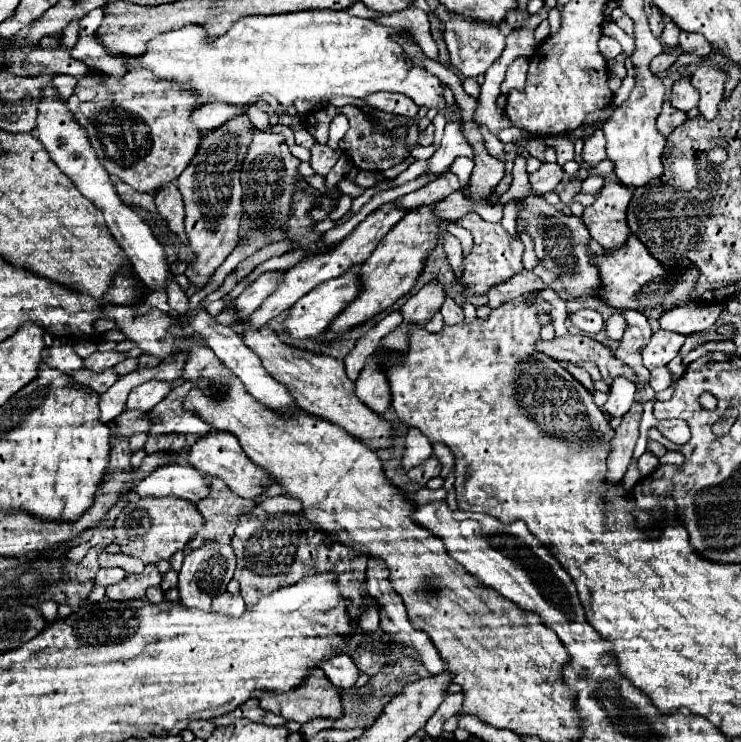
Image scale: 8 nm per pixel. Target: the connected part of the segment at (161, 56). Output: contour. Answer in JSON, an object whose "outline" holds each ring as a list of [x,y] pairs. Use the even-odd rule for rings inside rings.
{"outline":[[[297,11],[285,15],[239,19],[223,37],[211,43],[207,41],[207,33],[203,27],[185,25],[183,29],[157,35],[153,41],[149,41],[149,49],[145,55],[127,57],[125,61],[129,67],[141,65],[145,69],[151,69],[161,79],[189,83],[195,91],[195,97],[209,103],[225,101],[233,105],[247,105],[261,95],[271,95],[281,105],[291,107],[295,99],[327,99],[333,95],[367,97],[377,91],[391,91],[411,97],[419,107],[437,107],[439,111],[445,111],[445,115],[449,115],[449,109],[445,109],[439,79],[421,65],[413,63],[405,49],[395,41],[395,35],[415,41],[409,29],[385,27],[371,19],[353,17],[347,11]]]}

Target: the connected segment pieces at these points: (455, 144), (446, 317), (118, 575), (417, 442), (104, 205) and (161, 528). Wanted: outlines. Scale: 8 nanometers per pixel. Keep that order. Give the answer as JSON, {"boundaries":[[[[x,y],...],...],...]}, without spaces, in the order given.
{"boundaries":[[[[447,119],[443,141],[441,141],[437,153],[429,159],[429,171],[427,173],[441,173],[445,167],[449,167],[461,155],[469,157],[469,159],[475,157],[471,145],[461,135],[459,119]]],[[[445,299],[443,307],[441,307],[441,315],[443,315],[443,323],[445,325],[455,325],[463,321],[463,309],[453,301],[453,299]]],[[[99,569],[97,575],[93,577],[93,583],[101,585],[101,587],[109,587],[109,585],[123,581],[123,577],[125,577],[123,569]]],[[[421,433],[417,435],[417,439],[407,439],[407,451],[403,455],[403,469],[409,471],[409,469],[417,467],[425,459],[429,459],[431,453],[433,453],[431,443]]],[[[47,83],[41,87],[41,101],[37,105],[37,137],[49,151],[51,159],[57,163],[57,167],[69,175],[69,179],[75,183],[75,187],[95,205],[99,211],[103,211],[105,223],[111,231],[111,235],[117,239],[117,243],[123,247],[127,259],[133,263],[133,271],[137,277],[153,291],[167,287],[167,275],[169,265],[165,259],[163,245],[155,239],[151,227],[129,207],[121,201],[121,197],[115,191],[115,185],[105,171],[105,167],[99,163],[95,149],[91,147],[87,133],[79,123],[75,123],[75,115],[71,115],[65,101],[59,97],[53,83]]],[[[175,495],[167,497],[141,497],[129,501],[125,509],[115,519],[115,543],[121,547],[121,553],[141,559],[143,563],[157,563],[169,559],[175,551],[183,549],[203,527],[203,517],[197,511],[195,503],[179,499]]]]}

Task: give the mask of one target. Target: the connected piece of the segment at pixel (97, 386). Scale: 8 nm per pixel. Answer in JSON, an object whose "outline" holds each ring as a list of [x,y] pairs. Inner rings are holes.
{"outline":[[[81,369],[81,371],[73,371],[71,373],[73,379],[83,385],[93,389],[95,393],[105,393],[117,379],[117,371],[115,369],[105,369],[105,371],[89,371],[89,369]]]}

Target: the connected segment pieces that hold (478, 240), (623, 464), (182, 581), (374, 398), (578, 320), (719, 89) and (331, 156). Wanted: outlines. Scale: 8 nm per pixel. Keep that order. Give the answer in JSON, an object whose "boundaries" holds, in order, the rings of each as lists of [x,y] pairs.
{"boundaries":[[[[467,213],[457,221],[459,227],[465,227],[473,235],[473,249],[463,257],[463,277],[461,293],[463,295],[485,295],[491,287],[509,281],[523,269],[523,243],[519,237],[509,235],[499,223],[487,223],[477,213]]],[[[635,403],[631,411],[623,417],[623,423],[615,431],[615,437],[611,439],[611,453],[607,457],[607,473],[605,473],[605,483],[619,485],[625,471],[629,469],[631,457],[633,457],[633,447],[639,437],[639,421],[643,415],[643,405]]],[[[203,545],[199,549],[193,549],[185,555],[183,567],[179,571],[179,593],[181,593],[181,605],[195,607],[201,611],[211,611],[211,601],[217,593],[227,589],[227,583],[233,579],[235,573],[235,553],[231,545]]],[[[373,355],[367,359],[363,371],[359,373],[355,391],[357,397],[379,415],[383,415],[391,405],[391,387],[387,387],[387,375],[383,375],[383,367],[379,367],[379,359]]],[[[581,309],[571,315],[571,323],[585,333],[599,333],[603,329],[603,317],[597,311]]],[[[701,65],[699,69],[693,71],[691,75],[691,85],[699,91],[701,99],[699,99],[699,113],[705,119],[715,119],[717,115],[717,107],[723,99],[723,85],[725,85],[725,73],[719,67],[709,67],[709,65]]],[[[313,145],[311,147],[311,161],[309,163],[311,163],[313,171],[319,173],[319,175],[323,175],[323,177],[335,167],[337,159],[339,159],[337,151],[331,149],[331,147],[327,147],[327,145]]]]}

